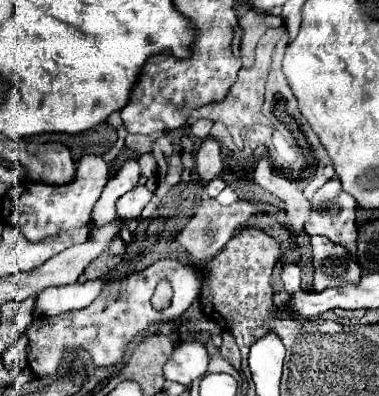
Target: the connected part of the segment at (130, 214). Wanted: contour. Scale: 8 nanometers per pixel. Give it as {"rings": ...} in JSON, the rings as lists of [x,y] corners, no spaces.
{"rings":[[[137,185],[137,187],[133,187],[131,191],[127,191],[119,201],[117,201],[117,213],[125,219],[125,221],[135,221],[139,215],[141,215],[141,211],[143,211],[143,207],[149,203],[149,199],[151,199],[151,191],[145,187],[145,185]]]}

